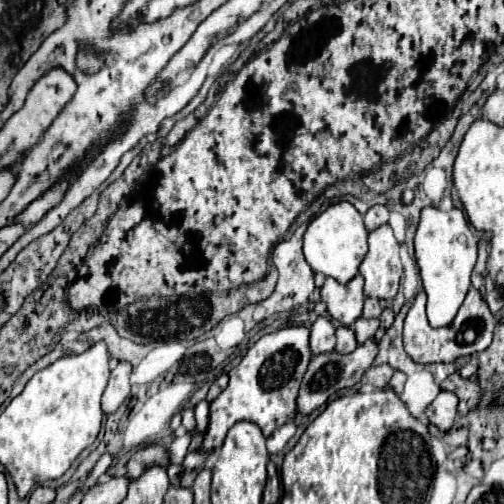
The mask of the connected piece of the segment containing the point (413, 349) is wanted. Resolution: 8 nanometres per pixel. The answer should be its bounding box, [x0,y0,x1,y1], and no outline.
[403,288,495,364]

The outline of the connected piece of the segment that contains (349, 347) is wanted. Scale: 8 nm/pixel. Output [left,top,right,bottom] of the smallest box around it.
[335,326,357,354]

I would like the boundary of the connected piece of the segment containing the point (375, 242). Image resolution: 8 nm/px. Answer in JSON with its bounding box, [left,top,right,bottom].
[359,224,403,302]

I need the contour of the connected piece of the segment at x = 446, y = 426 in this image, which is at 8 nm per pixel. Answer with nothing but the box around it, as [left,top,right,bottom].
[425,390,457,432]

